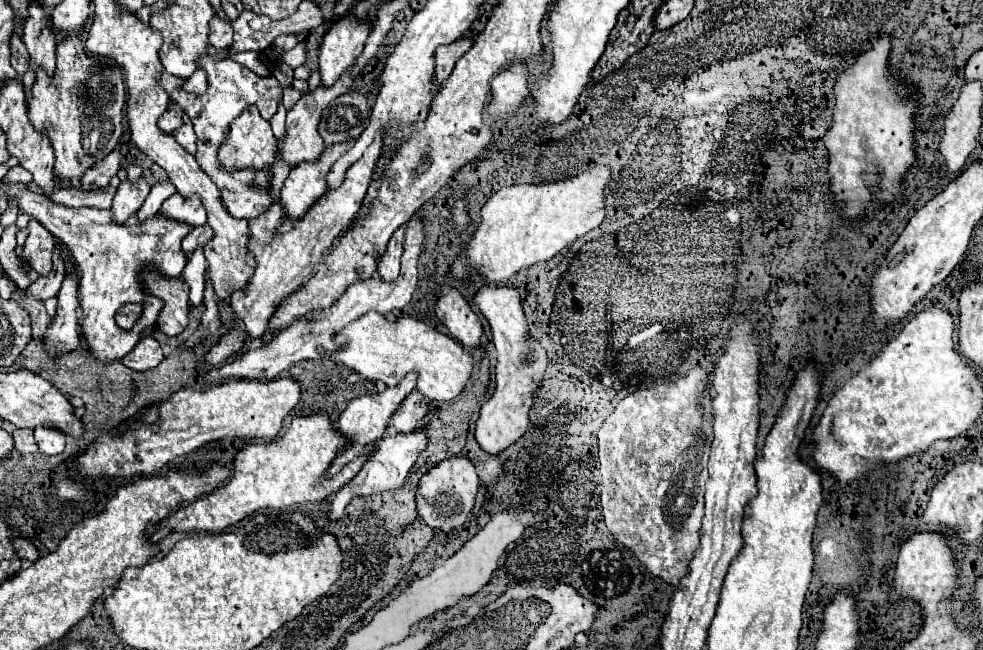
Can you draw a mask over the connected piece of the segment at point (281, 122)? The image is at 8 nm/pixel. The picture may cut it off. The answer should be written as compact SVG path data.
M279 102L279 108L277 108L275 116L271 118L271 126L273 126L273 134L275 134L277 138L281 138L281 136L285 134L285 114L287 114L287 110L285 110L285 108L283 108L283 104Z

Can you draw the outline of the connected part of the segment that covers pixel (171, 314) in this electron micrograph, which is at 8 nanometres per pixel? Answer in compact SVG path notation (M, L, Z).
M157 272L145 274L147 292L159 296L165 306L159 312L157 326L167 336L177 336L187 326L187 310L189 310L189 286L179 278L163 278Z

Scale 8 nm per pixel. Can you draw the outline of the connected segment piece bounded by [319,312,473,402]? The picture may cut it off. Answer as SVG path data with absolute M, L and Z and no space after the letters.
M367 312L359 320L347 324L333 342L337 350L327 352L319 348L319 354L345 364L363 378L381 380L387 386L399 384L407 372L417 372L417 390L427 400L437 402L453 400L465 388L473 368L473 358L465 346L415 318L389 320L387 316L379 316L379 312Z

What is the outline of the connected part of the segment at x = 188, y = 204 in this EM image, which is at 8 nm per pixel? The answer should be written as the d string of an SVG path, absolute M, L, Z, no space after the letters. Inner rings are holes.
M173 194L163 202L159 214L165 216L167 220L183 222L187 226L201 226L207 220L205 208L201 206L201 200L197 196L185 198L181 194Z

